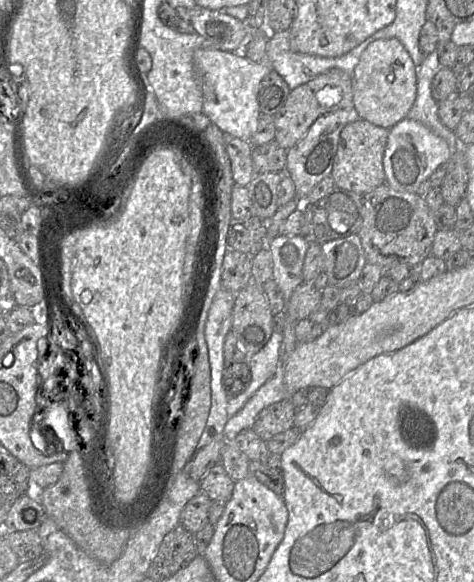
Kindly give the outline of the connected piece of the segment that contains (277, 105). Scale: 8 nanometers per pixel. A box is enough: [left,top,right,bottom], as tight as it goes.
[257,70,290,116]

